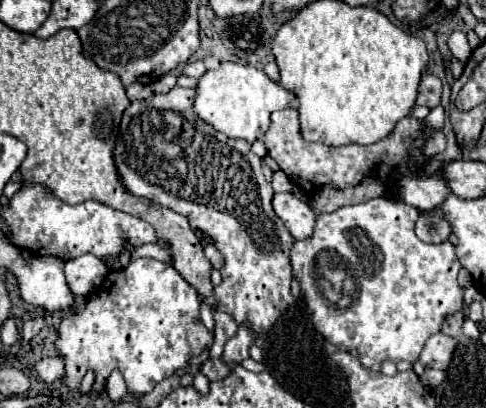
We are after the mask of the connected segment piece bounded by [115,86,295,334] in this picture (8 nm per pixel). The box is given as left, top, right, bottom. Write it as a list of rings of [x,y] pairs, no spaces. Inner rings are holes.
[[[175,86],[167,94],[153,94],[147,100],[131,102],[123,114],[115,144],[117,170],[121,172],[121,180],[129,192],[171,208],[185,216],[193,230],[201,230],[205,236],[213,238],[217,250],[225,258],[225,266],[221,268],[223,282],[215,286],[219,310],[233,316],[239,324],[249,322],[251,328],[261,334],[269,330],[295,302],[289,288],[293,280],[289,252],[295,240],[271,206],[273,190],[269,180],[273,178],[273,170],[251,152],[249,142],[231,140],[203,122],[193,110],[195,96],[195,88]],[[169,142],[175,142],[177,148],[169,150]]]

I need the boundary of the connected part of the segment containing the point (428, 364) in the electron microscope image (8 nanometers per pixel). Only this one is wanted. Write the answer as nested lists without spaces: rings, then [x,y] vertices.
[[[437,332],[431,336],[419,356],[419,362],[425,368],[437,368],[437,370],[447,370],[451,356],[453,356],[455,340],[451,336],[445,336],[443,332]]]

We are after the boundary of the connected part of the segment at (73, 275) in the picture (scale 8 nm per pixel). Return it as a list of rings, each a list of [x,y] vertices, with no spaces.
[[[83,254],[73,258],[71,262],[65,262],[65,276],[71,278],[71,292],[85,298],[103,284],[107,276],[107,266],[97,256]]]

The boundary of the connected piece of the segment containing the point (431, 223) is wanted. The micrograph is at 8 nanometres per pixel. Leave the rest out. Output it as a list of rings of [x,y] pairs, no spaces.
[[[435,210],[431,214],[421,214],[415,226],[415,234],[419,240],[427,244],[443,244],[453,234],[449,220],[441,210]]]

